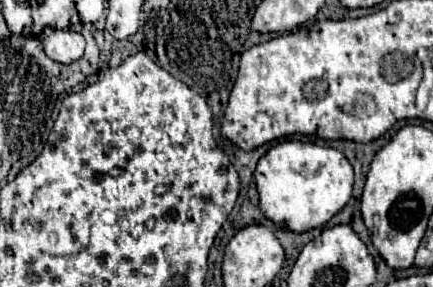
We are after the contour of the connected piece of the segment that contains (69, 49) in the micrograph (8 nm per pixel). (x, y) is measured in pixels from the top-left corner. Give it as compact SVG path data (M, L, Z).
M45 29L41 33L41 43L47 53L57 63L71 63L77 61L83 55L85 49L85 39L81 33L69 31L69 29Z

